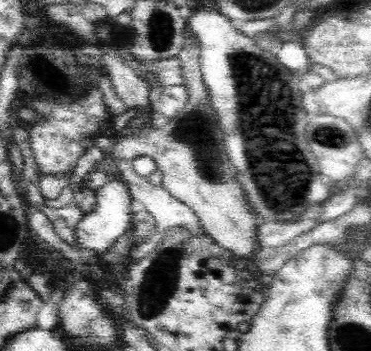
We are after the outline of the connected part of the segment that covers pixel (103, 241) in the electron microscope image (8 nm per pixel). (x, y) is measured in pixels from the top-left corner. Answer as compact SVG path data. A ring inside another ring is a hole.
M120 177L107 181L102 187L95 190L95 194L96 206L91 212L88 211L75 226L74 240L79 247L90 248L90 250L102 254L112 246L112 242L118 240L122 234L126 234L130 223L134 221L136 206L133 204L126 181L122 181Z

